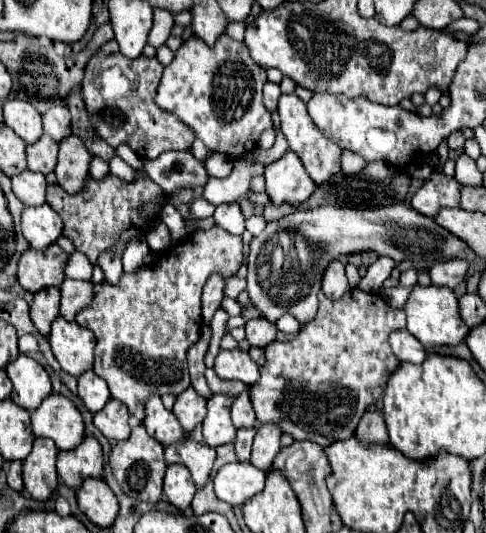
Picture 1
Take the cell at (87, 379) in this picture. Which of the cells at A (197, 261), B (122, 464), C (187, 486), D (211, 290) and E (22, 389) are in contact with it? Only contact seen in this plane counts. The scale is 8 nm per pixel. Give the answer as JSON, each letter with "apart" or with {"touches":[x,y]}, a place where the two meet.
{"A":{"touches":[104,381]},"B":"apart","C":"apart","D":"apart","E":"apart"}

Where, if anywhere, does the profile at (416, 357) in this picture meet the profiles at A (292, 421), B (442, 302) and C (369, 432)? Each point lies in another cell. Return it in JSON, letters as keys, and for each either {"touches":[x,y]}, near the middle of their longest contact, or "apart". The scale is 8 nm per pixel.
{"A":{"touches":[390,344]},"B":{"touches":[416,339]},"C":"apart"}

